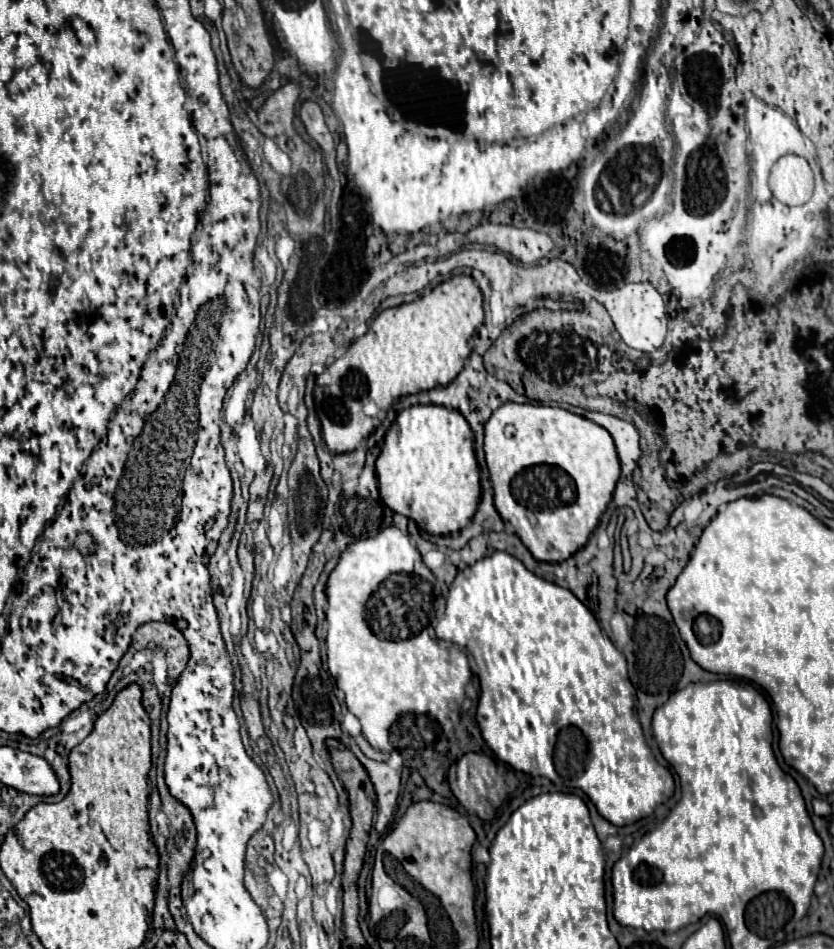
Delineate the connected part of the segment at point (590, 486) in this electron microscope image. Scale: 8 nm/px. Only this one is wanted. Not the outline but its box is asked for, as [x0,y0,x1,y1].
[485,401,621,563]

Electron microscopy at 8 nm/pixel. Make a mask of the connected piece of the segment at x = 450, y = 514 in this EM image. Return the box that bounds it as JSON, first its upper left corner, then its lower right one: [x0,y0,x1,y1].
[375,405,481,535]

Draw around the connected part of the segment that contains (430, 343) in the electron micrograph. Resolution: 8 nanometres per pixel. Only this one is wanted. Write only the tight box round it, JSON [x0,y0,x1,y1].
[315,275,483,451]

